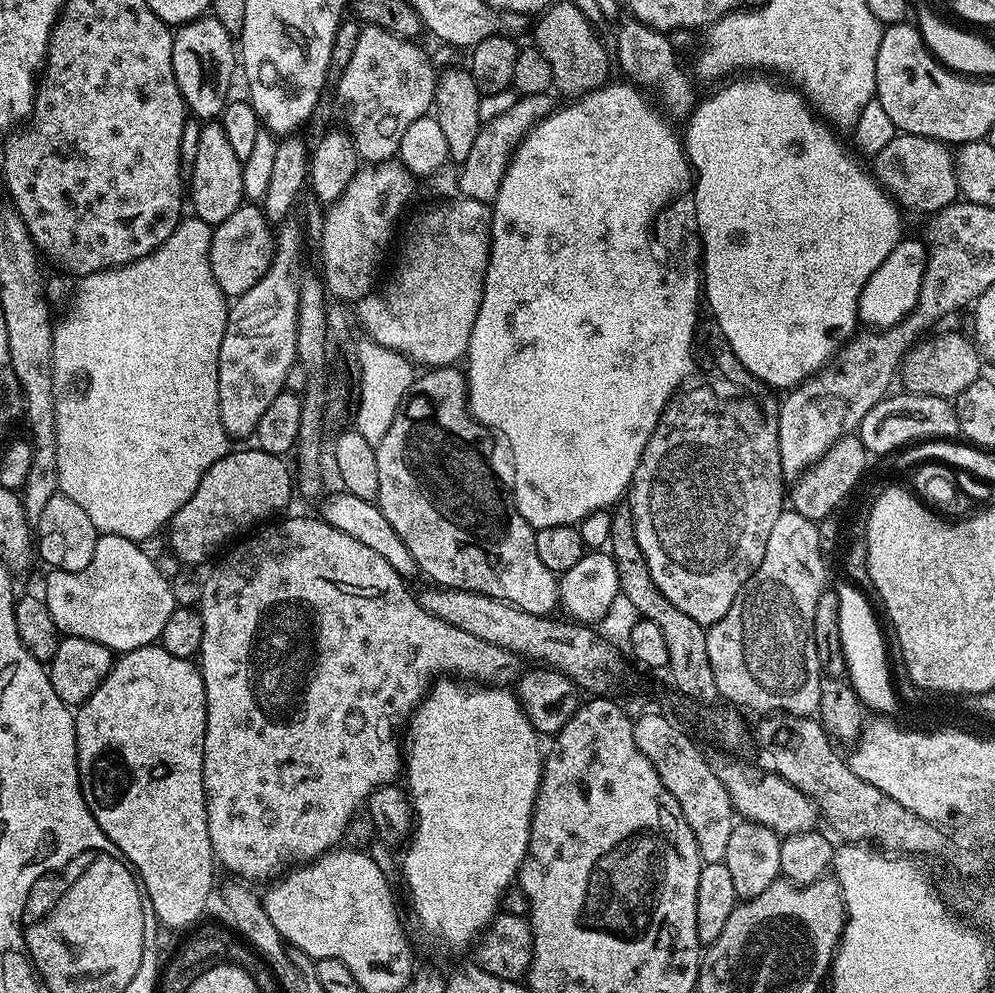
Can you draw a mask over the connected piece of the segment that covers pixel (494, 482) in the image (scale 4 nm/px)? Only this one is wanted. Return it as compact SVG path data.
M429 367L425 376L415 377L412 390L396 411L386 438L375 445L378 458L378 494L386 522L398 530L398 538L406 542L406 550L414 554L414 562L436 586L461 588L503 600L530 614L547 616L558 604L557 573L542 566L536 549L536 532L522 518L515 500L500 485L496 472L484 461L484 456L460 435L478 428L476 417L468 404L468 381L459 367Z

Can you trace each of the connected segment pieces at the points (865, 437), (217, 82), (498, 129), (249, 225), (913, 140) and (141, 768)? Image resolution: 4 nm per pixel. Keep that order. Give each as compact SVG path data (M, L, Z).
M889 394L877 402L874 410L862 418L858 435L864 448L873 457L884 458L905 446L925 441L947 441L960 436L960 423L951 399L942 396L913 396Z
M211 14L202 15L188 24L179 25L172 37L172 65L174 66L174 78L178 82L181 96L184 97L187 111L204 122L219 117L224 110L226 97L229 95L227 92L232 84L232 75L235 72L237 75L238 72L238 56L234 51L233 33L228 32L226 26L222 26L222 22L218 22Z
M549 93L523 95L515 106L481 125L478 136L474 138L473 149L462 161L458 186L463 197L489 204L495 201L500 182L515 156L518 143L526 138L536 124L553 113L554 106L550 97Z
M245 202L238 210L234 210L234 214L230 214L230 218L226 218L226 222L215 225L210 246L210 270L214 270L214 278L220 289L224 291L225 297L235 298L253 288L268 272L268 268L272 265L273 255L274 228L265 216L263 207L256 205L255 208L251 202Z
M896 134L878 151L870 165L876 183L901 209L935 214L957 199L955 168L949 145L931 140L929 136Z
M159 643L147 644L132 652L123 653L113 663L106 678L86 698L84 703L75 709L76 717L76 765L80 771L80 789L86 798L86 806L90 806L90 814L98 822L98 826L114 842L121 857L134 869L140 878L145 896L150 898L157 921L165 929L184 928L188 930L201 919L204 907L208 904L208 895L212 892L212 843L208 829L206 814L206 798L204 797L204 735L206 734L206 690L204 679L200 677L200 669L191 659L183 660L161 648Z

